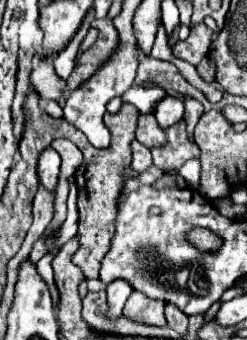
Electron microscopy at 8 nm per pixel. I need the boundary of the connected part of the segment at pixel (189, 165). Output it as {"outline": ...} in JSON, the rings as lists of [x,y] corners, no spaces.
{"outline":[[[188,160],[182,168],[180,168],[180,176],[192,184],[192,186],[198,186],[198,180],[200,180],[200,162],[198,160]]]}

